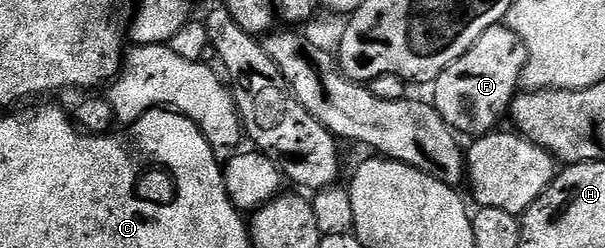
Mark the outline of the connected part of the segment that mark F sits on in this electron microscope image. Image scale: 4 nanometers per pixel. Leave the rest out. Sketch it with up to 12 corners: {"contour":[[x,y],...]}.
{"contour":[[511,27],[434,80],[433,107],[455,132],[499,126],[519,94],[526,47]]}

